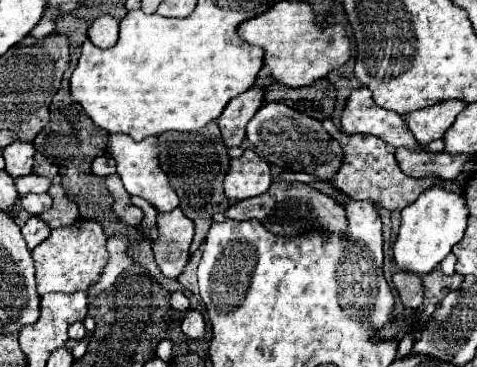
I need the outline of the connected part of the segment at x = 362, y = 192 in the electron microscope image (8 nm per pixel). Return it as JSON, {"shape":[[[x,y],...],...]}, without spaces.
{"shape":[[[342,135],[340,143],[346,151],[346,157],[344,157],[344,163],[342,163],[334,183],[342,193],[346,193],[352,199],[372,199],[372,201],[376,201],[378,207],[384,207],[384,209],[390,209],[390,211],[402,211],[406,205],[414,203],[416,197],[424,189],[432,187],[436,182],[436,179],[432,177],[412,179],[412,177],[404,175],[400,171],[398,163],[396,163],[396,157],[392,153],[392,149],[376,137],[370,137],[370,135]]]}

